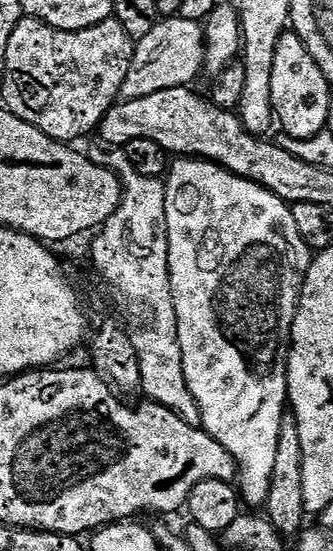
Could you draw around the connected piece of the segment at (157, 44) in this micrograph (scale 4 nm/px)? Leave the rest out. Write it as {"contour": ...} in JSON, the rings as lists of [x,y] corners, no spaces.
{"contour":[[[166,17],[148,33],[148,37],[137,40],[128,77],[124,77],[121,98],[148,97],[148,93],[160,93],[160,89],[190,87],[206,66],[206,32],[196,19]]]}

